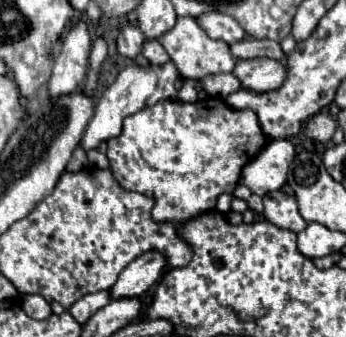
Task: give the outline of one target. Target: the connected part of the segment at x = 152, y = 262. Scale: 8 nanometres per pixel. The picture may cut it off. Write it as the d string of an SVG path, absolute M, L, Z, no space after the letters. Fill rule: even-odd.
M156 250L142 254L122 270L116 284L110 288L112 298L134 298L144 294L162 276L166 264L166 256Z

